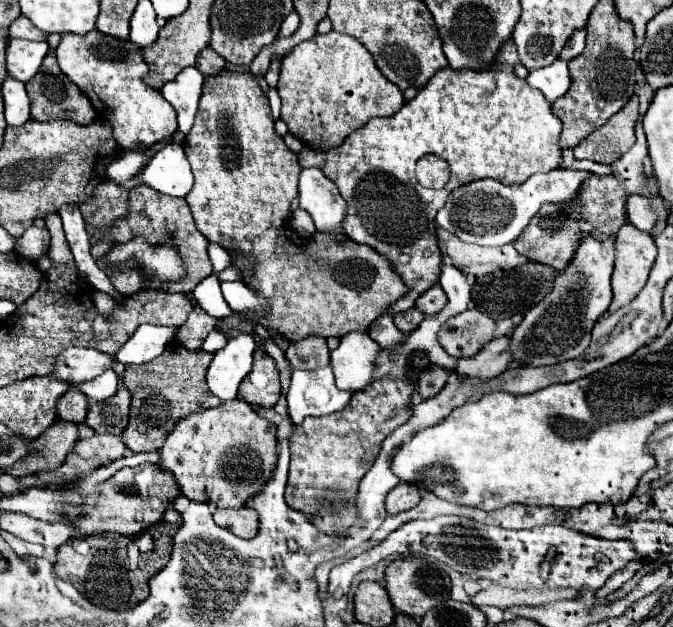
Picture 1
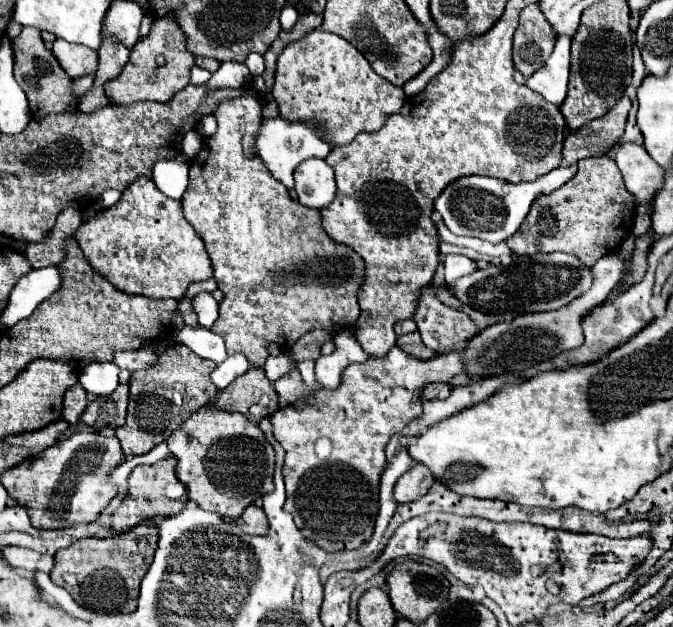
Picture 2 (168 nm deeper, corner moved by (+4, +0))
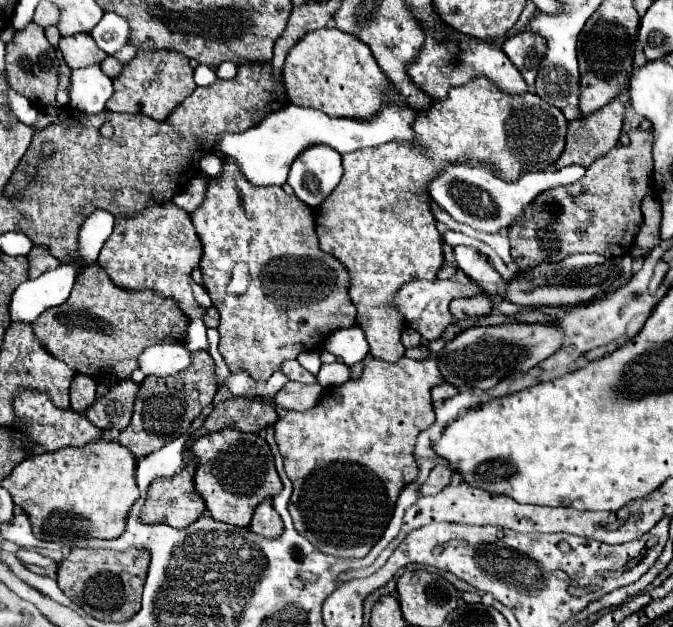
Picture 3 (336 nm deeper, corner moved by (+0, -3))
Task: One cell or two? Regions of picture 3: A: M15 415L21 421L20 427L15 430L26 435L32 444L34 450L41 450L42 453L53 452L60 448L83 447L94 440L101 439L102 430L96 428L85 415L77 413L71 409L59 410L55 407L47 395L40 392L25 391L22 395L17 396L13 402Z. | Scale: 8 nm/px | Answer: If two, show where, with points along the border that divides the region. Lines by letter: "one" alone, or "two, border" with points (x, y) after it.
A: one

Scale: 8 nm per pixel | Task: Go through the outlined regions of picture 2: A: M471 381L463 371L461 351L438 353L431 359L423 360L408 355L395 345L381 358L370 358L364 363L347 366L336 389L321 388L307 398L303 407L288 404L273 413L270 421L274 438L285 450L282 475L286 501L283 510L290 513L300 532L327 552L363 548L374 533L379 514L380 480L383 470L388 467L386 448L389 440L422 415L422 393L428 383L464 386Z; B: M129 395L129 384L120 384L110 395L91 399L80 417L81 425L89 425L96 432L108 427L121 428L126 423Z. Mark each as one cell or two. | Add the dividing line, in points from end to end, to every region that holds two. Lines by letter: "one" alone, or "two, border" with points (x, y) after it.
A: one
B: one

